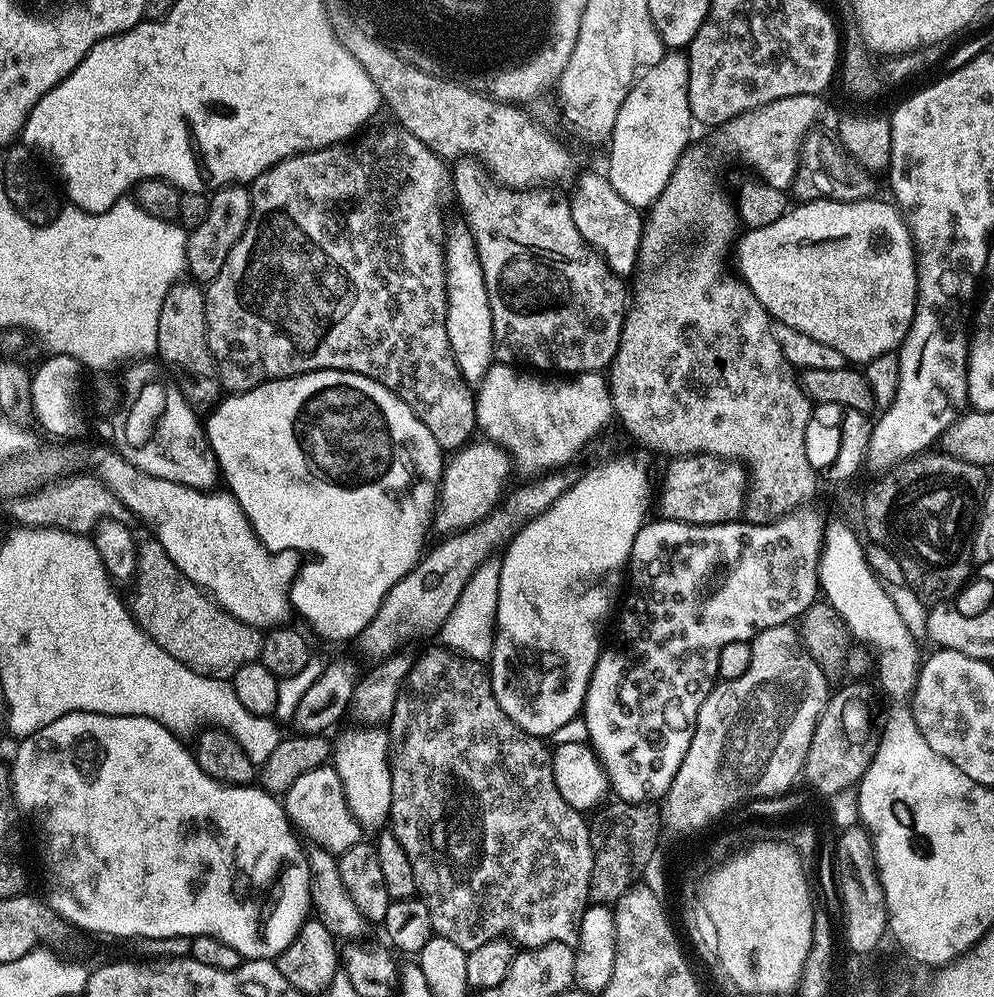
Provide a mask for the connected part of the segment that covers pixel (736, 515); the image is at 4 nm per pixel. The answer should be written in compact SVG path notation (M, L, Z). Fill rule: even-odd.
M677 456L667 461L668 469L664 472L664 481L660 484L660 512L659 515L666 520L677 520L683 524L730 524L739 521L742 516L744 501L746 499L746 473L741 465L721 460L719 456Z

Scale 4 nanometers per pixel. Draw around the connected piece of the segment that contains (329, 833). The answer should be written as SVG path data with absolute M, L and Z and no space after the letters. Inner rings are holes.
M335 767L315 768L310 770L310 774L302 774L302 778L298 778L298 782L294 782L294 786L290 786L290 790L284 793L282 803L293 829L305 841L313 840L311 843L315 847L339 854L361 843L361 826L352 816L342 790L342 778L338 778Z

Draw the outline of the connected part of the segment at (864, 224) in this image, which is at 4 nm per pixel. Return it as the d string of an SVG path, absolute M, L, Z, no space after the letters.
M861 198L859 200L805 200L789 207L778 222L770 222L770 226L761 228L748 228L745 236L739 239L735 247L735 255L740 258L739 273L754 290L758 302L762 302L768 315L778 324L785 324L801 334L814 338L814 342L822 342L825 346L834 346L838 354L844 356L845 361L856 366L863 366L878 358L878 354L895 352L903 344L906 334L912 325L916 313L916 252L912 249L912 235L908 233L908 224L900 214L900 209L895 203L884 200Z

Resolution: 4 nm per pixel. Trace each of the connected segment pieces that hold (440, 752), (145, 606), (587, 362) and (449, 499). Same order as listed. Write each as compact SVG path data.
M447 646L439 647L426 649L420 657L417 655L412 661L412 669L400 683L390 721L388 758L392 787L390 831L396 836L413 866L416 891L419 899L423 900L426 910L430 910L433 933L442 938L450 938L454 946L462 946L462 950L466 953L478 950L482 942L501 939L505 934L524 948L536 948L554 941L575 945L580 919L584 909L590 904L588 887L592 873L592 843L588 833L589 821L581 809L570 806L566 798L558 794L558 786L554 786L549 745L544 745L547 743L541 737L523 732L508 717L506 710L498 706L498 698L494 698L489 669L479 660L471 660L469 656L463 656Z
M154 538L139 545L130 613L136 624L166 654L190 670L215 680L228 680L239 668L260 659L261 629L234 618L203 588L190 582Z
M472 168L468 176L456 184L460 204L468 214L467 223L476 237L482 274L486 278L495 359L502 364L527 366L544 374L603 373L616 357L624 314L630 303L630 288L624 285L625 277L613 272L604 256L585 241L578 226L574 226L572 205L567 195L536 188L540 186L517 190L495 183L492 184L482 169Z
M491 442L469 443L459 449L456 456L447 461L444 474L438 489L438 520L445 524L448 530L462 530L471 527L489 515L492 505L500 492L500 483L508 476L510 460Z

